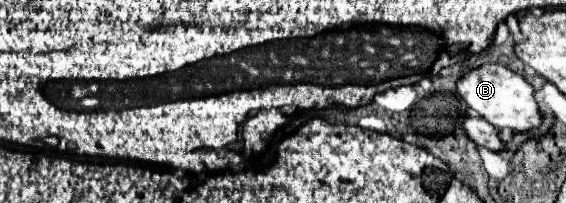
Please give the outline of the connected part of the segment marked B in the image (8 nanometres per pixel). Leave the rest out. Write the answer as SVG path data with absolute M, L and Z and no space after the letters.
M483 64L457 80L457 92L481 118L497 128L511 128L515 132L527 132L541 124L541 114L533 98L533 86L521 76L501 64Z

